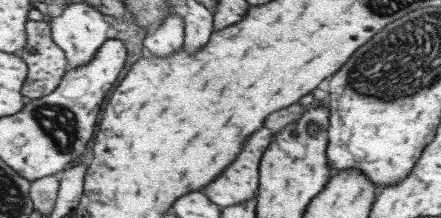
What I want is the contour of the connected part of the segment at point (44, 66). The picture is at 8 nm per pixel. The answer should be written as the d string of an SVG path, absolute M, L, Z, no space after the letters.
M47 19L24 23L25 45L16 54L25 62L27 75L21 95L35 99L51 93L67 69L67 59L50 36Z

